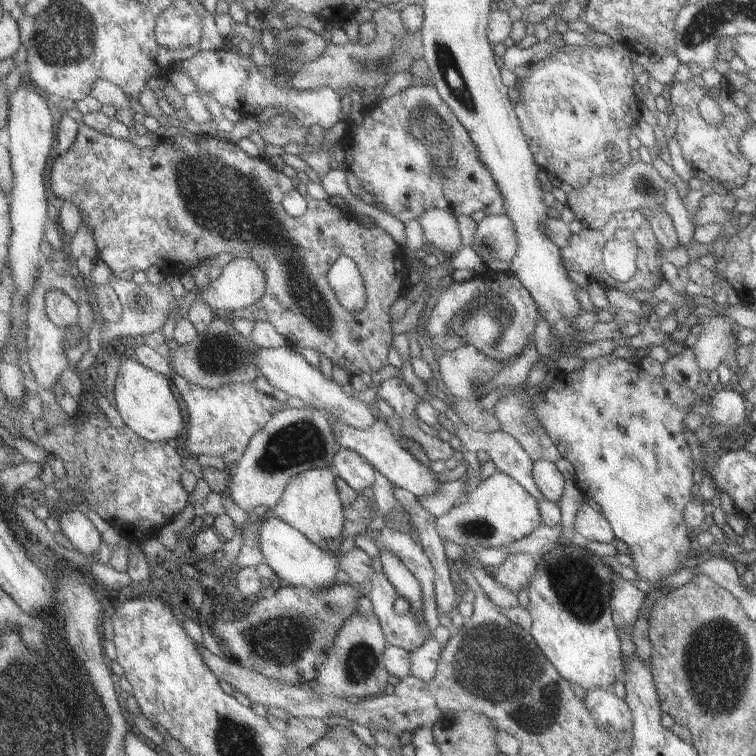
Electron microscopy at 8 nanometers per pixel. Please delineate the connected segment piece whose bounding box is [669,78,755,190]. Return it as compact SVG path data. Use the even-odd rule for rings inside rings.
M691 79L686 82L674 80L670 90L670 111L677 116L678 125L674 130L676 140L682 148L684 160L695 170L703 171L708 174L712 180L731 190L747 181L746 174L750 170L750 162L742 156L738 148L739 136L744 134L748 126L754 126L754 120L750 117L746 109L740 108L732 100L735 90L728 90L724 84L718 87L704 88L698 86ZM706 96L710 96L720 108L722 108L722 122L720 124L708 124L698 112L698 103Z

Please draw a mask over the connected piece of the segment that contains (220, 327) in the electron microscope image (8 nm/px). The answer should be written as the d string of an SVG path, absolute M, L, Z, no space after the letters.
M217 316L208 332L199 333L191 343L179 346L171 359L178 375L188 378L193 385L219 389L234 383L254 383L261 375L254 358L256 350L258 344L252 337L242 334L229 320Z

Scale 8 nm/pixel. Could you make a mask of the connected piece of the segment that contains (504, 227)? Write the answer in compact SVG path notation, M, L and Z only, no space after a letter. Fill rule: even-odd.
M504 213L486 215L477 223L471 245L486 264L494 260L510 263L517 248L512 220Z

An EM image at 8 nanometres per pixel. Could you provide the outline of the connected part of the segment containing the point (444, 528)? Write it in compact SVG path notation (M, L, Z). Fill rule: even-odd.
M500 471L482 481L478 488L474 488L474 492L466 496L462 504L453 506L434 522L442 540L454 542L465 551L468 548L490 548L510 544L528 536L542 524L537 499L530 496L518 482Z

